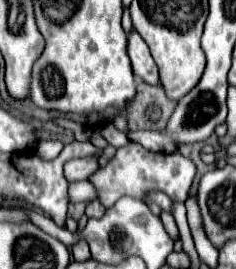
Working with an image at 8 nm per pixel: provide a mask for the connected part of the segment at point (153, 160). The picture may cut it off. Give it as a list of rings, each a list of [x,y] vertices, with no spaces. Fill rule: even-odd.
[[[129,142],[127,146],[117,150],[115,158],[105,168],[101,168],[99,172],[95,172],[95,176],[91,176],[91,182],[97,188],[99,202],[105,208],[111,208],[121,196],[133,196],[133,198],[149,204],[147,194],[153,190],[165,192],[173,202],[183,202],[189,194],[195,174],[197,174],[197,168],[191,158],[185,158],[181,154],[151,152],[151,150],[145,150],[137,142]]]

